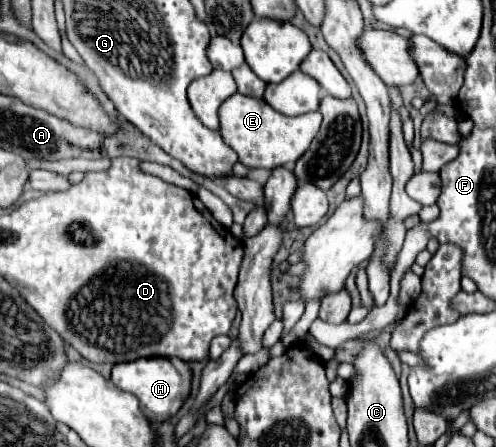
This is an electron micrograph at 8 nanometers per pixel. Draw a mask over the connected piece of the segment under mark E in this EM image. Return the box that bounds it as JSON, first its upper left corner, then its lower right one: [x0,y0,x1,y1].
[219,93,321,169]

